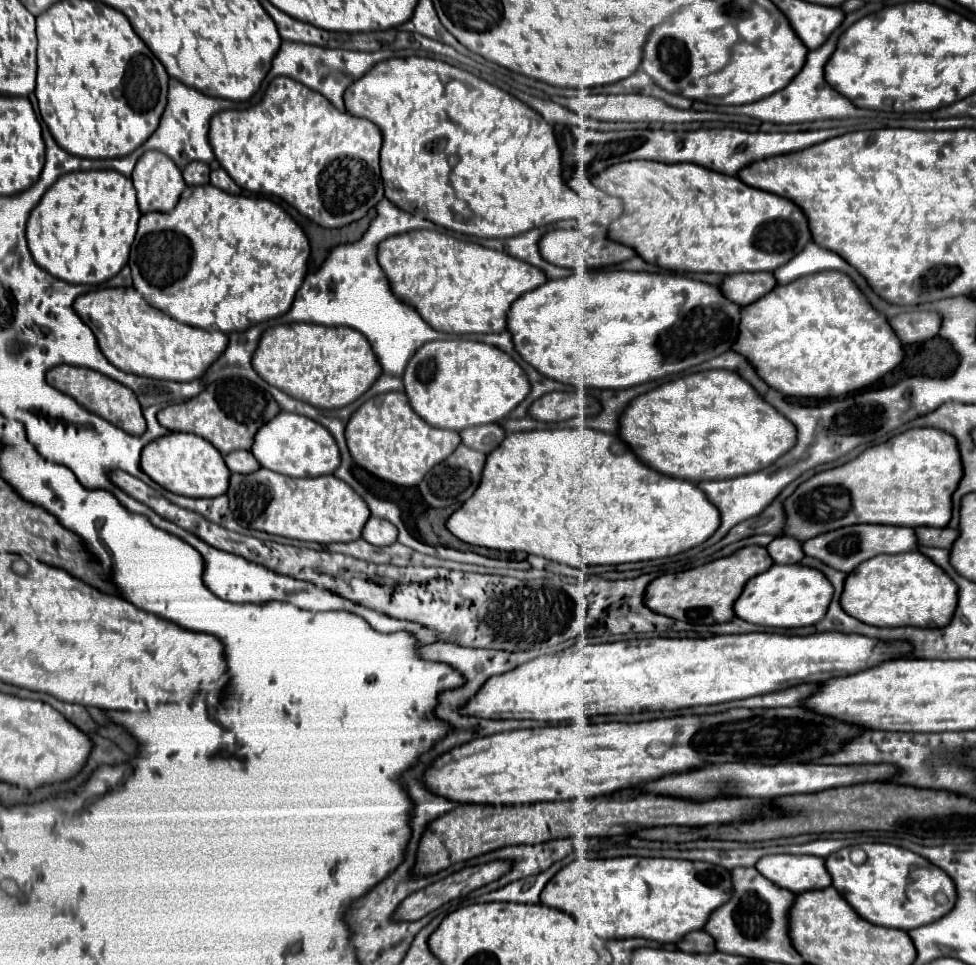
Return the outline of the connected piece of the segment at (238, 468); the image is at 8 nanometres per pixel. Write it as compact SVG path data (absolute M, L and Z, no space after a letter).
M247 450L227 454L225 464L229 466L231 472L237 472L237 474L251 474L261 468L261 464L255 460L255 456L251 456L251 452L247 452Z

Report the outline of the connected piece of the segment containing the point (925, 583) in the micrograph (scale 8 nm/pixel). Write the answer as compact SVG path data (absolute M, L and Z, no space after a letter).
M921 552L879 554L859 564L845 580L841 606L853 618L873 626L947 626L957 606L957 586Z

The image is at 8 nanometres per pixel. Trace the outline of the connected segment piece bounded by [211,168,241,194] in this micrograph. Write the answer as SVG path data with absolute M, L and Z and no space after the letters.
M219 168L219 170L213 170L211 172L211 184L215 184L217 188L225 190L225 192L231 192L231 194L241 194L241 188L231 180L231 176Z

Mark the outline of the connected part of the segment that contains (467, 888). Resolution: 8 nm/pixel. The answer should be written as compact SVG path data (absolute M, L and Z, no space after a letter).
M495 860L491 866L465 866L459 872L449 874L447 878L429 884L425 890L419 890L401 902L395 918L399 920L419 920L429 912L437 910L449 900L461 898L493 880L499 880L511 870L511 862Z

